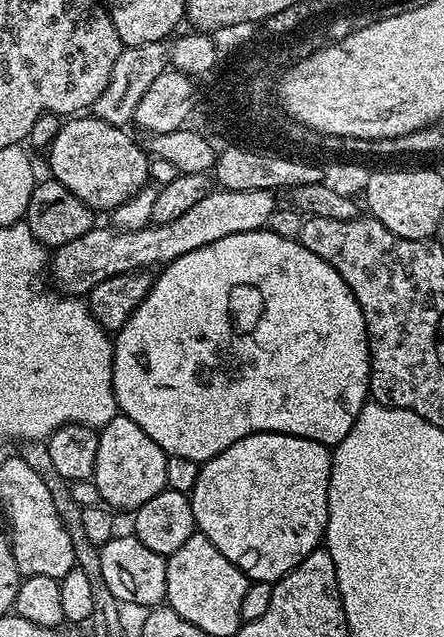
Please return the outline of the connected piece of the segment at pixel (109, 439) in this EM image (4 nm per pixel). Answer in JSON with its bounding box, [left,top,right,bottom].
[92,413,167,513]

